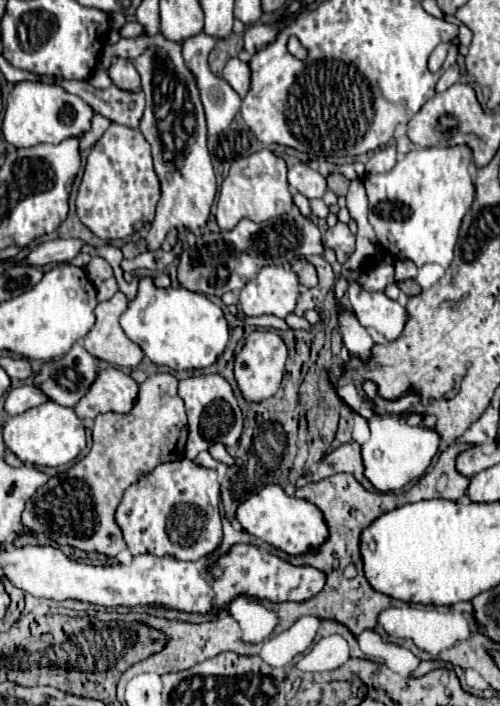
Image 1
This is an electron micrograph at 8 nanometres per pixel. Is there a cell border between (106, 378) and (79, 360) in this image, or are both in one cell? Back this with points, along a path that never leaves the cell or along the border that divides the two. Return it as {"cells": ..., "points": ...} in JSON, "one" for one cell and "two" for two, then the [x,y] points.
{"cells":"two","points":[[75,408],[79,399],[89,390],[91,383],[93,383],[94,378],[97,376],[98,369]]}

